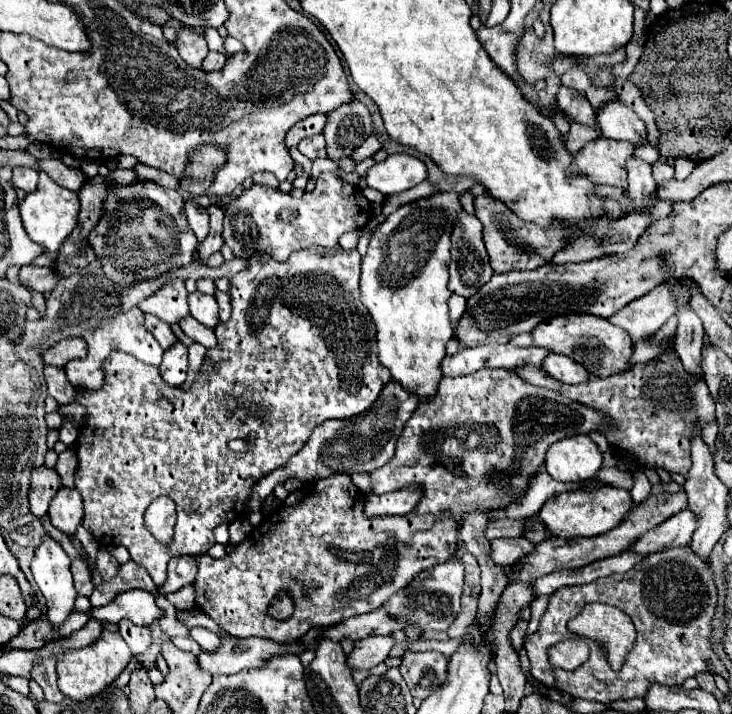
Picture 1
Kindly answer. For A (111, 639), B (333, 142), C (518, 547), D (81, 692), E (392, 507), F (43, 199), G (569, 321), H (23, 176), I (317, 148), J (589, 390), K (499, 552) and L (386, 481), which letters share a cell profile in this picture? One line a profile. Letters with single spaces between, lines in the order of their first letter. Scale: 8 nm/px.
A D
B
C K
E
F
G
H
I
J
L

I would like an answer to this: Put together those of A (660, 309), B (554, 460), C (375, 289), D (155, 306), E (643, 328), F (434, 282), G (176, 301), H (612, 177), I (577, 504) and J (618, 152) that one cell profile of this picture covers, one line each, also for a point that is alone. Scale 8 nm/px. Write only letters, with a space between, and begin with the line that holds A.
A E
B
C F
D G
H J
I

